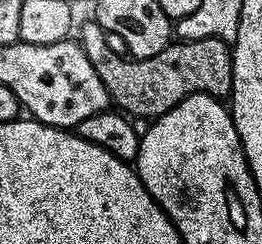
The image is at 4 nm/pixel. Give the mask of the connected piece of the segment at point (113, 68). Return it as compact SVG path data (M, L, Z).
M89 20L80 30L78 35L80 47L86 52L90 64L94 64L94 72L98 72L98 80L106 88L108 97L113 107L119 108L125 115L135 116L137 119L148 118L155 120L161 114L165 114L170 108L174 108L186 96L191 94L209 94L211 98L227 99L232 93L232 51L229 43L220 38L207 38L206 40L190 40L181 42L173 40L169 42L162 52L158 52L149 58L133 58L123 53L115 54L108 47L109 35L100 27L100 23Z

